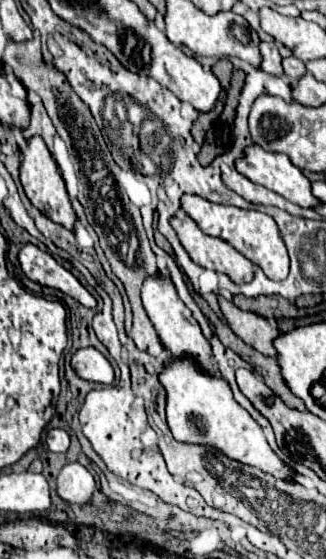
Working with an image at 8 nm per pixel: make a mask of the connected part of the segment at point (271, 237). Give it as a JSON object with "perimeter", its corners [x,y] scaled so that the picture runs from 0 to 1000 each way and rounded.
{"perimeter":[[[595,347],[558,351],[558,376],[613,404],[613,411],[626,419],[693,429],[742,458],[755,458],[767,469],[791,472],[828,501],[871,501],[883,494],[883,451],[859,426],[847,397],[822,383],[791,379],[791,376],[742,376],[724,369],[656,365],[613,351],[595,351]]]}

